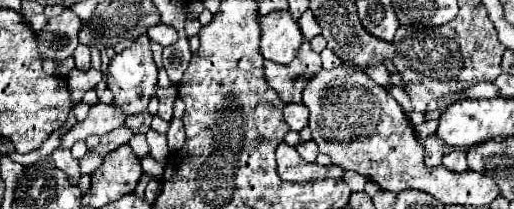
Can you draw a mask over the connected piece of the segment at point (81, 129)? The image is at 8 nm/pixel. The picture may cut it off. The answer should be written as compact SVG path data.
M96 102L90 106L90 114L84 122L78 122L64 138L62 138L62 148L72 148L74 142L78 140L86 140L90 134L98 134L104 136L108 132L112 132L114 128L122 126L126 120L126 116L112 104L102 104Z

